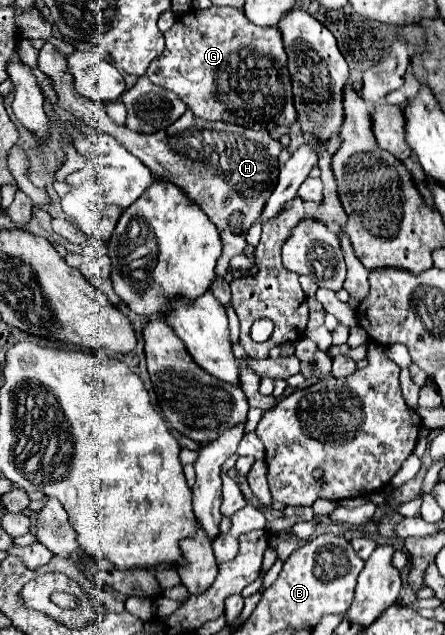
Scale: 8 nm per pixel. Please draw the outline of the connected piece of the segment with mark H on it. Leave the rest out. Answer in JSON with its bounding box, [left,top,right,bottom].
[38,43,282,275]

